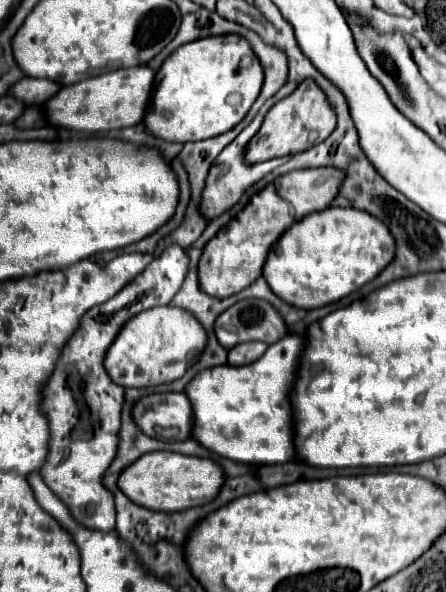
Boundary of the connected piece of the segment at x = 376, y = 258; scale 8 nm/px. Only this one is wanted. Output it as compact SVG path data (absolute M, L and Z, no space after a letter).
M330 207L324 211L310 213L304 219L296 221L282 235L282 239L274 243L264 265L264 277L270 289L282 301L300 309L318 309L350 295L352 291L358 291L368 281L376 279L382 273L382 269L394 259L394 255L396 255L396 241L386 223L382 223L374 215L368 215L362 209Z

